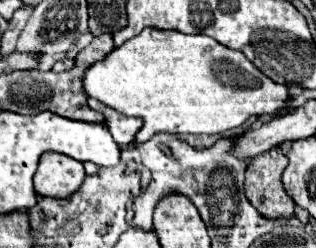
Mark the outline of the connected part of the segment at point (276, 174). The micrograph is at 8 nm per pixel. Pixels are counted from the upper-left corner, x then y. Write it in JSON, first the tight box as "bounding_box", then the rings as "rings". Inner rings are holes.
{"bounding_box":[245,148,295,218],"rings":[[[273,148],[251,158],[245,172],[245,194],[267,218],[291,216],[295,210],[295,202],[287,196],[281,182],[283,168],[287,166],[287,158],[283,156],[281,148]]]}

